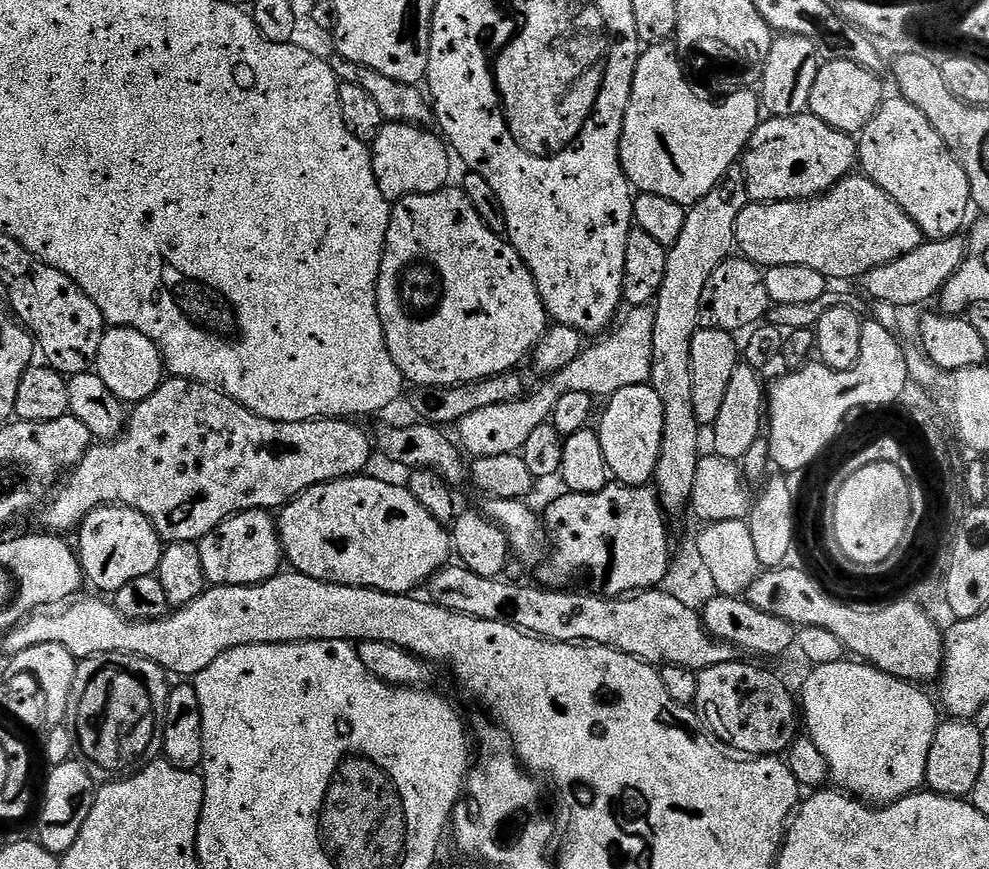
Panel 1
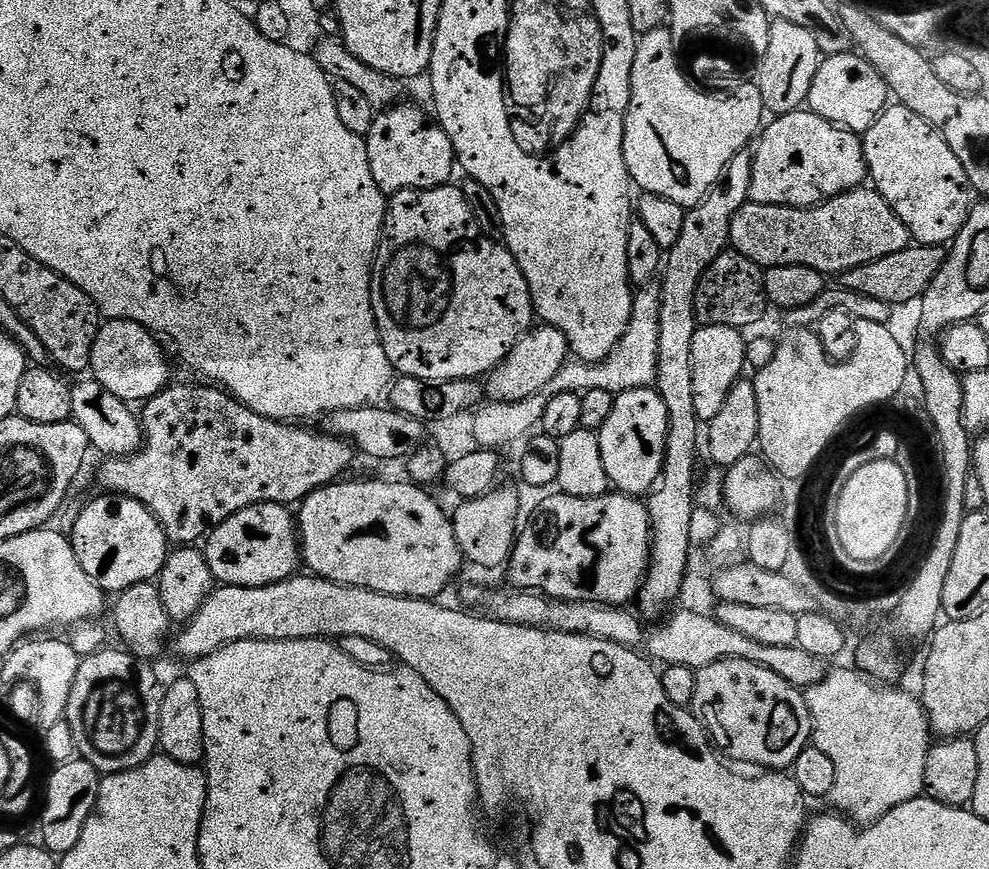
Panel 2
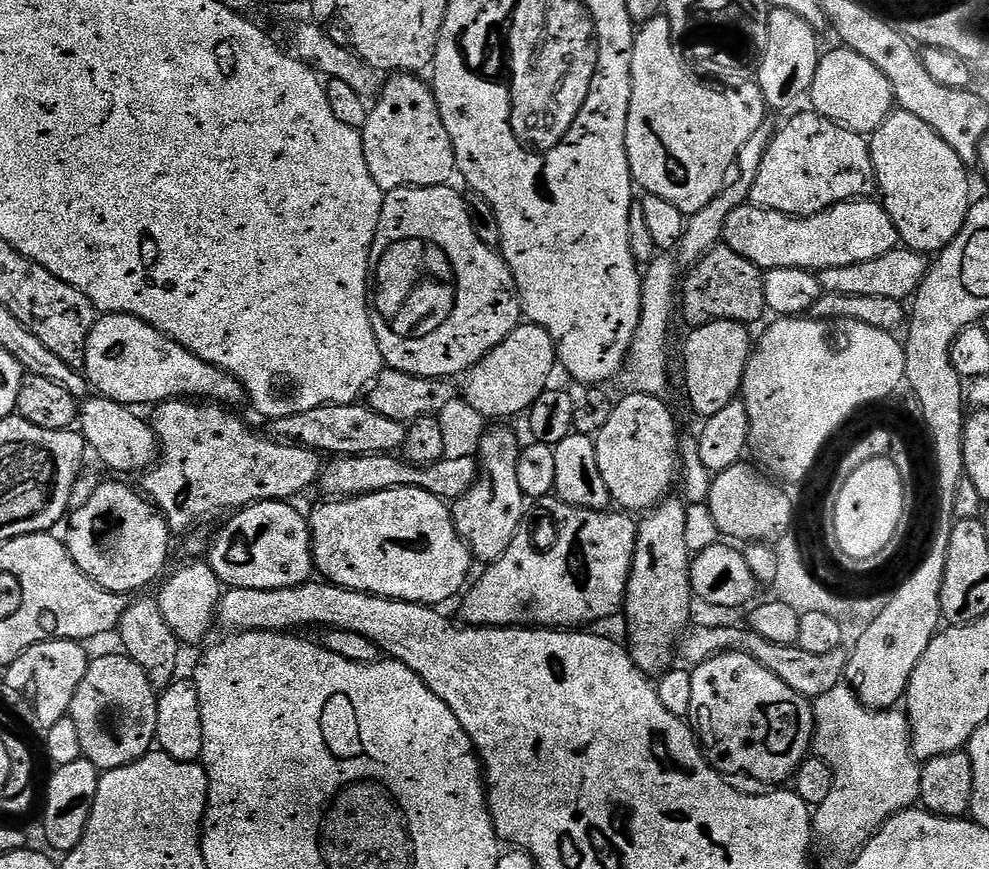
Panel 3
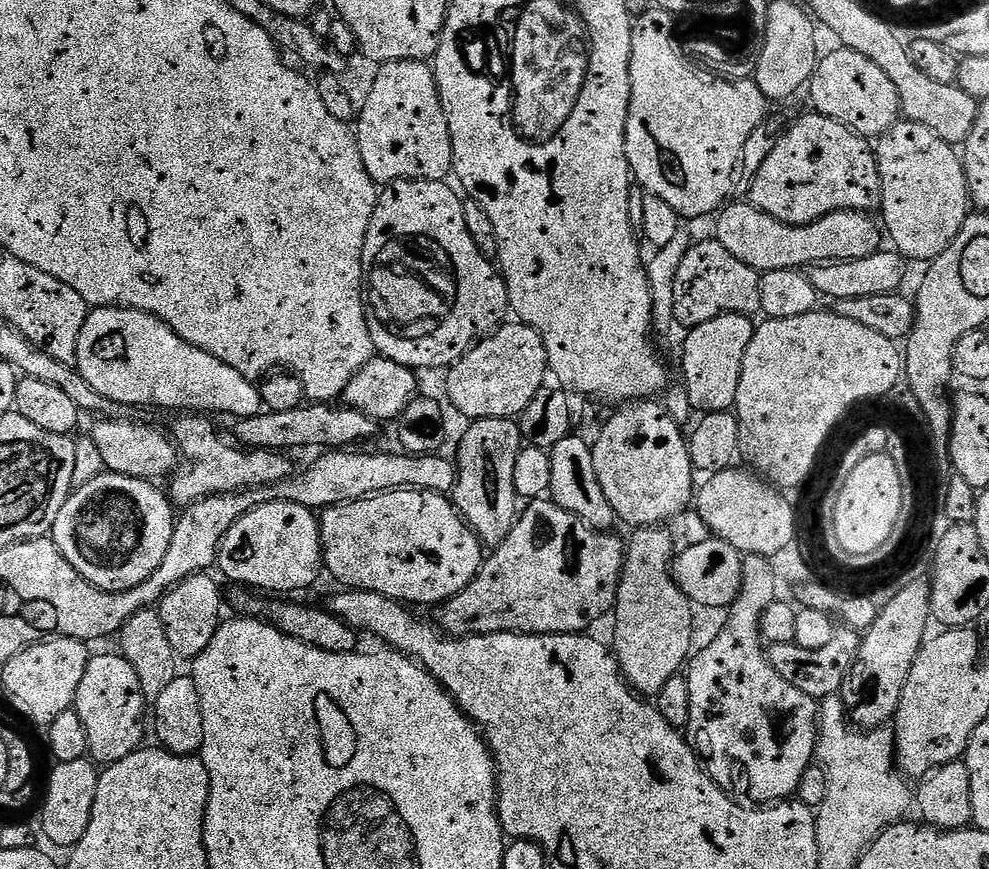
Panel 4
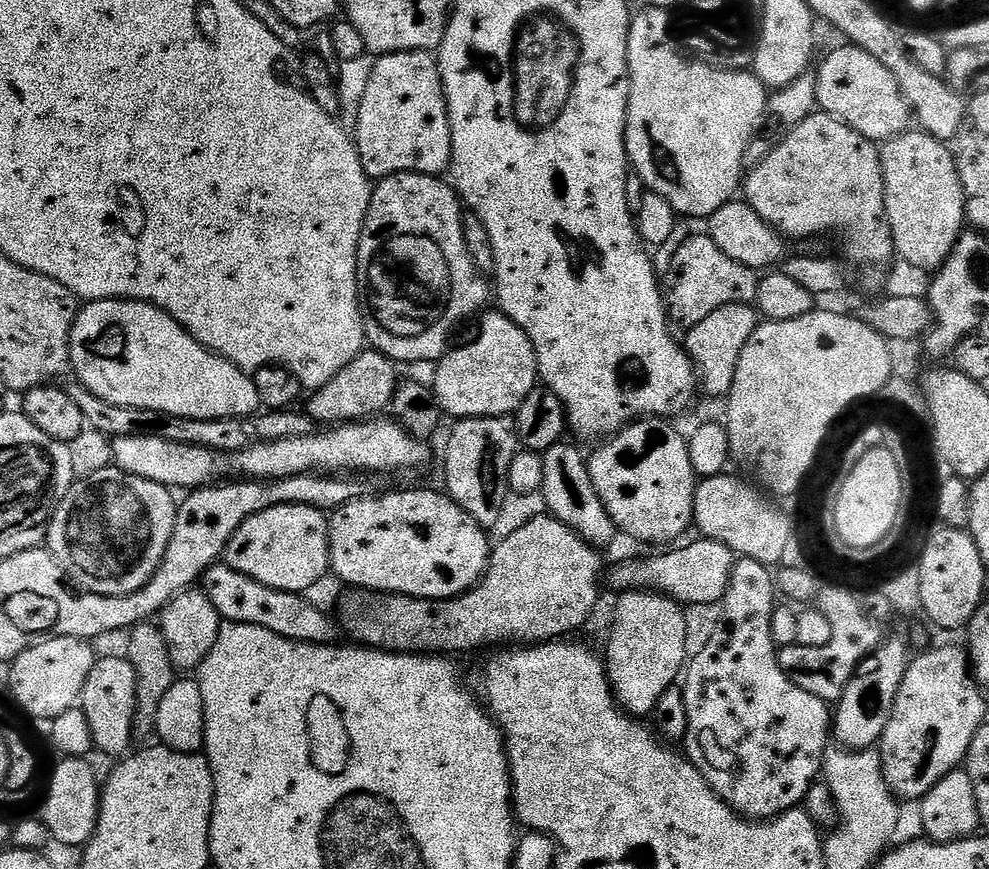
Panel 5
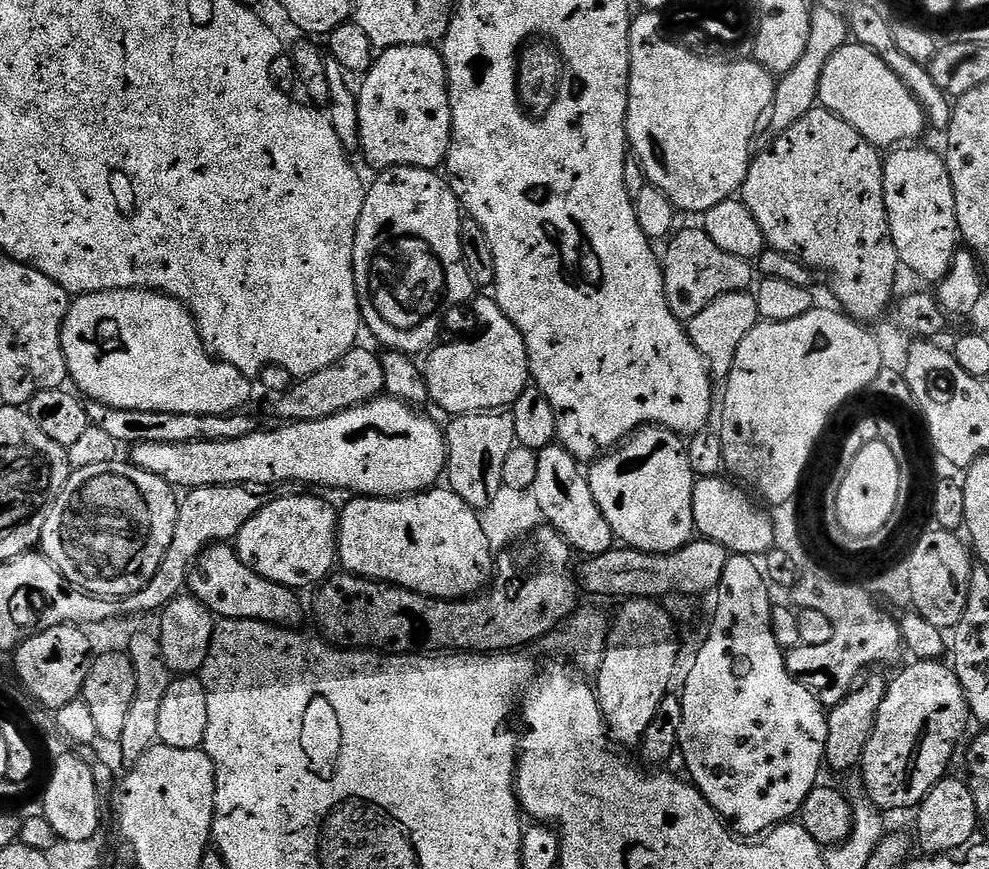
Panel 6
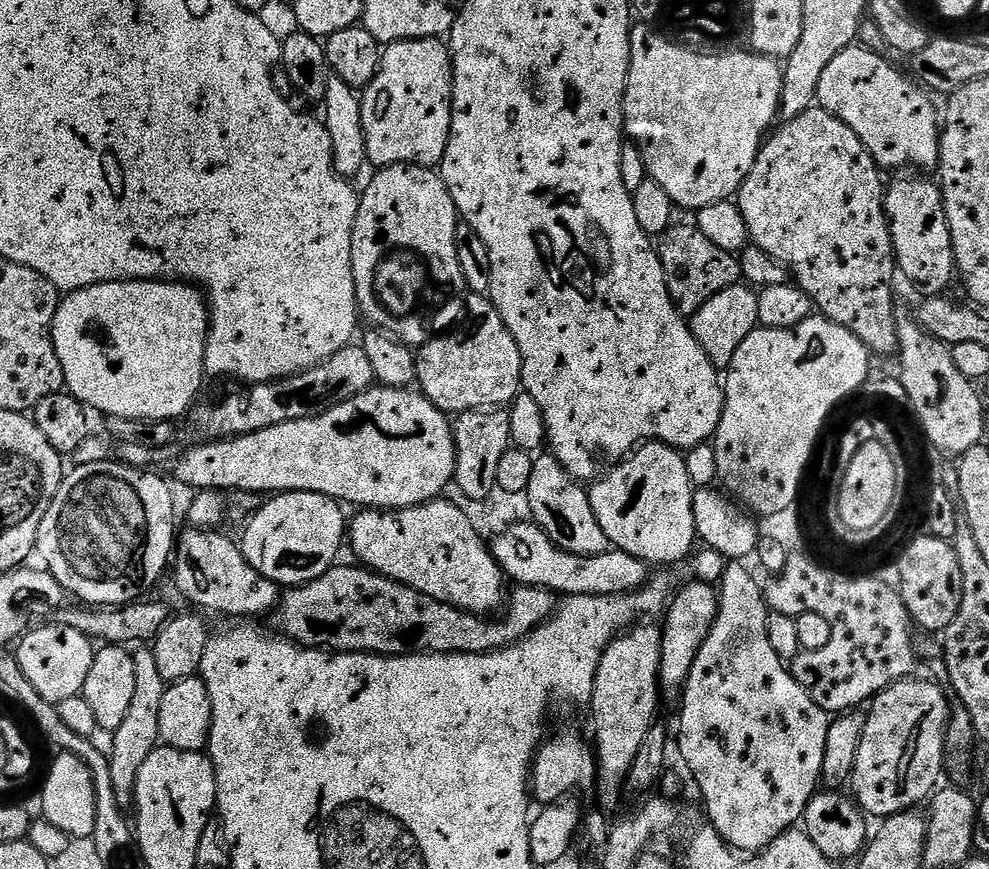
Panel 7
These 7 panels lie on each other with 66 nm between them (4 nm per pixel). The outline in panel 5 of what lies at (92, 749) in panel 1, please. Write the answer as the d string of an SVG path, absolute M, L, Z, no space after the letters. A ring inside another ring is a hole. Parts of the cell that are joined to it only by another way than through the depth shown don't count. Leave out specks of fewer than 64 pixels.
M123 655L97 659L94 670L90 670L90 678L86 678L79 707L86 714L86 722L90 722L90 734L97 753L116 757L127 753L133 747L132 723L136 713L136 675L132 663Z

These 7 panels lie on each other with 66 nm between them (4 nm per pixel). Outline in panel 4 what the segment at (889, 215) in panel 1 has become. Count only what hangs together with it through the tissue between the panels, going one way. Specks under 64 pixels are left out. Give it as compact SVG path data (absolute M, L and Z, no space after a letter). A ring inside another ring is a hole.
M728 202L721 207L716 220L716 232L714 238L734 254L741 262L746 262L756 272L761 274L770 270L786 270L794 268L797 270L807 269L810 264L826 262L827 260L857 260L866 258L870 254L881 251L880 236L882 240L882 228L879 223L871 220L868 212L831 212L820 220L809 224L784 224L778 218L758 210L750 202L744 204L732 204Z

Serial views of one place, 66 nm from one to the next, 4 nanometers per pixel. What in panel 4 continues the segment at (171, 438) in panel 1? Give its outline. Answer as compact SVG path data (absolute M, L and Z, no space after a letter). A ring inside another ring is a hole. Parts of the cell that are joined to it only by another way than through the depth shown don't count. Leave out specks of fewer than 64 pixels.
M184 414L176 424L174 443L179 455L188 461L179 465L178 471L171 477L173 505L187 506L197 504L207 496L221 496L227 492L242 492L249 488L264 488L268 484L276 485L293 475L294 468L287 455L278 452L245 450L231 439L223 440L220 432L204 414Z

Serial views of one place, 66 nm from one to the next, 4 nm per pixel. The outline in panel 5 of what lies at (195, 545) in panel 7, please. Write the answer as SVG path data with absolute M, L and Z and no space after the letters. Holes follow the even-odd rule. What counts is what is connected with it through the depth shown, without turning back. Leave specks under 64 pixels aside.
M217 562L204 573L202 591L214 602L218 614L233 624L253 624L266 630L274 630L282 638L301 640L307 644L337 643L338 624L331 620L316 604L311 604L307 595L286 590L274 590L262 586L254 578L234 570L228 564Z

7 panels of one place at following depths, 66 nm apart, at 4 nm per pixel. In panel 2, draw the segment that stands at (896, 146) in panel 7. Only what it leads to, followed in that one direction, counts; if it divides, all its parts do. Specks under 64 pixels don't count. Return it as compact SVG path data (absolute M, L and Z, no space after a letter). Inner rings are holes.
M847 52L837 56L824 56L818 74L814 74L814 86L810 86L807 107L814 114L826 118L848 132L863 134L874 126L877 118L890 104L890 93L886 82L870 66L870 62L859 54Z

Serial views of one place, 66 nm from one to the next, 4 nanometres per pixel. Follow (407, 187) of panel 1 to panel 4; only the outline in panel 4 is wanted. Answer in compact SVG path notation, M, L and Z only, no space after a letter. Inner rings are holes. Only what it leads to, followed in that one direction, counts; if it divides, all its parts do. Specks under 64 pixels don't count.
M403 60L402 62L390 62L389 64L381 64L375 69L376 77L372 80L372 85L368 88L368 97L365 98L364 104L362 100L362 107L358 112L358 119L354 124L354 131L356 133L356 141L358 142L358 154L362 154L362 166L366 166L366 174L370 174L370 178L377 184L377 186L383 186L386 184L392 184L396 180L443 180L449 179L452 172L452 143L450 142L450 130L448 129L448 123L446 122L446 114L442 110L442 102L440 101L440 95L438 94L438 86L436 85L436 73L431 67L423 60Z

